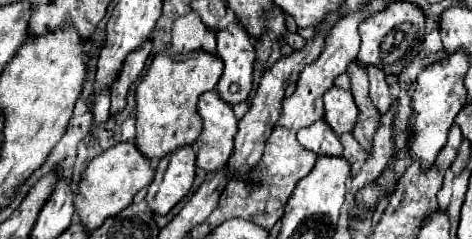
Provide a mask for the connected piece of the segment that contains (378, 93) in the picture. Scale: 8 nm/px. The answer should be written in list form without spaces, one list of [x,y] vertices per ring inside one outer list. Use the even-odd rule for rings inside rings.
[[[368,65],[368,77],[370,77],[370,95],[372,95],[372,103],[378,107],[380,113],[386,113],[386,109],[390,109],[394,97],[390,93],[390,85],[386,81],[386,73],[378,71],[378,67]]]

